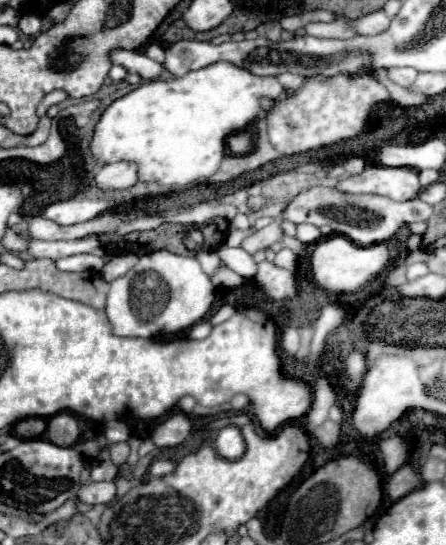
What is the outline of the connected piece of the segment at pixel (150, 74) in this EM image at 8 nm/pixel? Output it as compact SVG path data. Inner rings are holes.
M114 49L110 51L110 61L114 65L122 65L128 73L136 73L142 79L156 79L162 73L162 65L154 63L150 57L146 57L140 51L124 51L124 49Z

